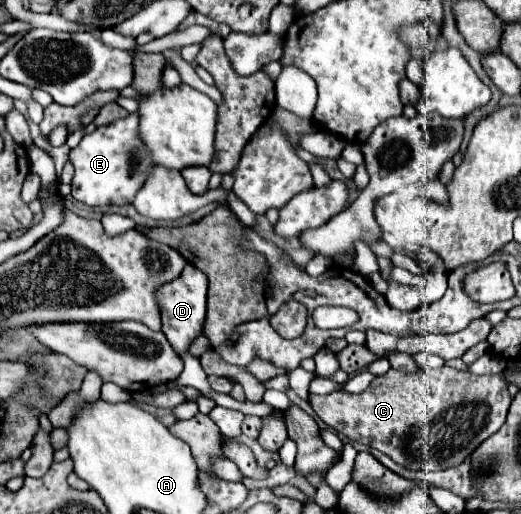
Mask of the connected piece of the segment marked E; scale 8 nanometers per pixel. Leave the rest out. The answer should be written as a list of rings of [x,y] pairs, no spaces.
[[[130,114],[128,118],[106,126],[98,126],[94,132],[86,134],[80,144],[70,150],[70,162],[74,166],[70,196],[86,206],[130,204],[154,166],[154,162],[150,162],[150,152],[138,138],[138,114]]]

